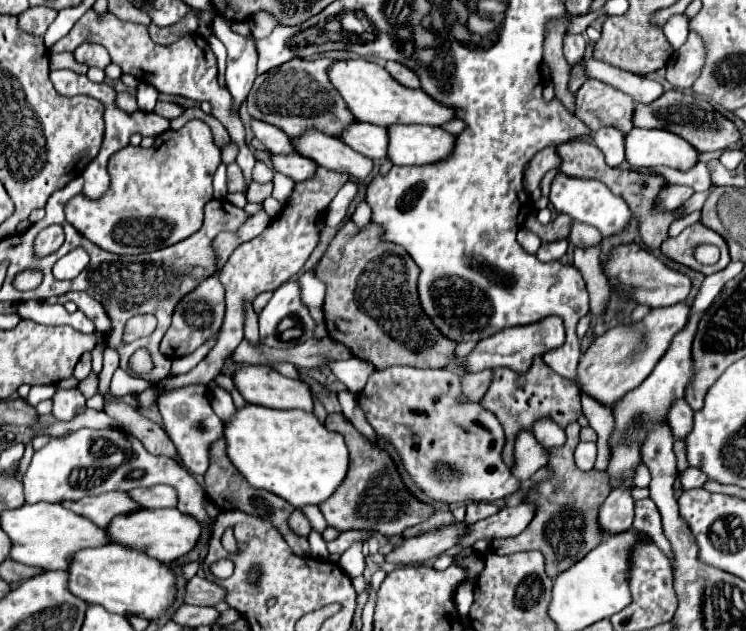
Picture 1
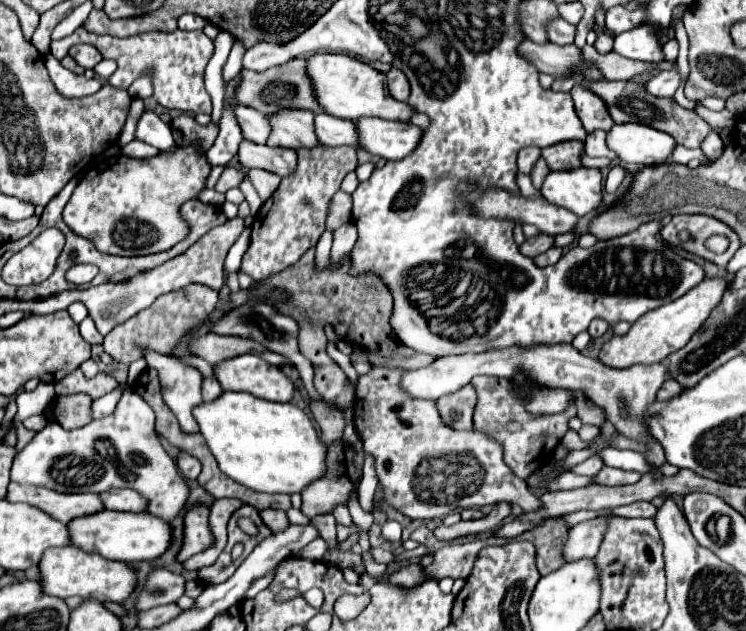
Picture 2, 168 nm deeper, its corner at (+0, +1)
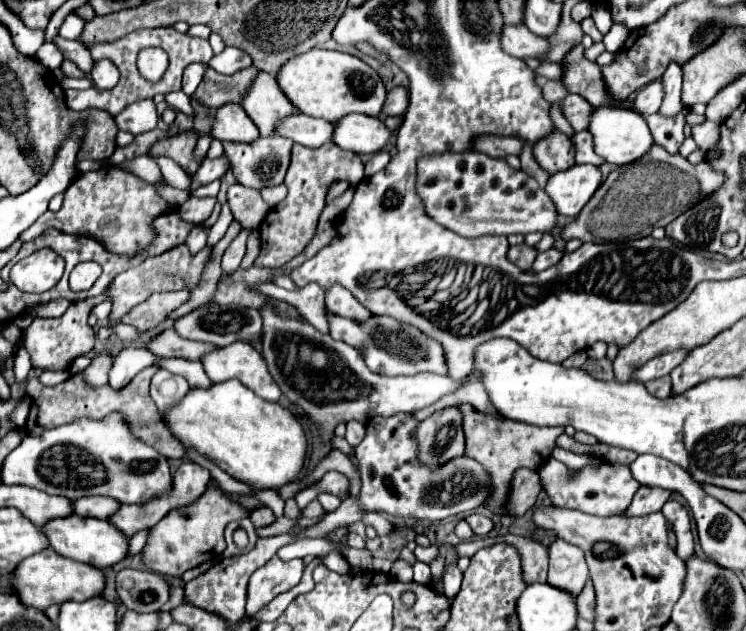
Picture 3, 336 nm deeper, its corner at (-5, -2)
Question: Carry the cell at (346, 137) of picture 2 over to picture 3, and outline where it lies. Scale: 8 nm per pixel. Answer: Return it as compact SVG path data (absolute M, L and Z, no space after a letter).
M294 114L280 118L274 124L274 132L282 138L290 138L292 142L298 142L308 148L320 148L322 144L330 142L332 138L332 124L320 118Z

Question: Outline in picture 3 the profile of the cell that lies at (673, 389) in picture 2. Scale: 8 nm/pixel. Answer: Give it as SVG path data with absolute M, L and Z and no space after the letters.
M670 376L656 378L656 380L648 380L644 386L646 386L646 390L652 392L652 396L656 396L656 398L668 398L668 396L670 396L670 390L672 390Z

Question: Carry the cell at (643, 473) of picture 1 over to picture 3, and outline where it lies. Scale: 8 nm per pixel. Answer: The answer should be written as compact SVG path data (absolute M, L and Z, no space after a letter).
M550 458L548 464L544 462L538 468L538 474L552 506L580 510L592 516L622 516L628 510L636 488L640 486L626 464L612 464L612 462L572 470L566 464L558 462L556 458Z

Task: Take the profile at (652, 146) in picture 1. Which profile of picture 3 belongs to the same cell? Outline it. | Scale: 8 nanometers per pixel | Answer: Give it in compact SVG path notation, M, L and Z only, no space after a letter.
M620 106L594 108L590 114L588 132L594 138L594 152L598 156L602 156L606 162L616 164L616 166L630 164L632 160L638 160L640 156L644 156L644 152L648 152L648 148L654 142L646 120L642 116L638 116L636 112L632 112L628 108L620 108Z

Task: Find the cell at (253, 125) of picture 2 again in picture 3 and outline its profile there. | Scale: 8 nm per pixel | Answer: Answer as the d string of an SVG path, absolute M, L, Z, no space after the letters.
M228 102L216 110L212 122L212 138L230 142L252 142L258 136L260 132L254 128L252 120L248 120L248 114L240 104Z

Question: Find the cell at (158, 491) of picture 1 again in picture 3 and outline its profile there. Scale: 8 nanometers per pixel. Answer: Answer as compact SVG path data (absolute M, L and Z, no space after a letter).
M84 496L72 502L72 510L76 516L100 518L100 520L106 520L118 506L120 502L108 500L106 496Z

